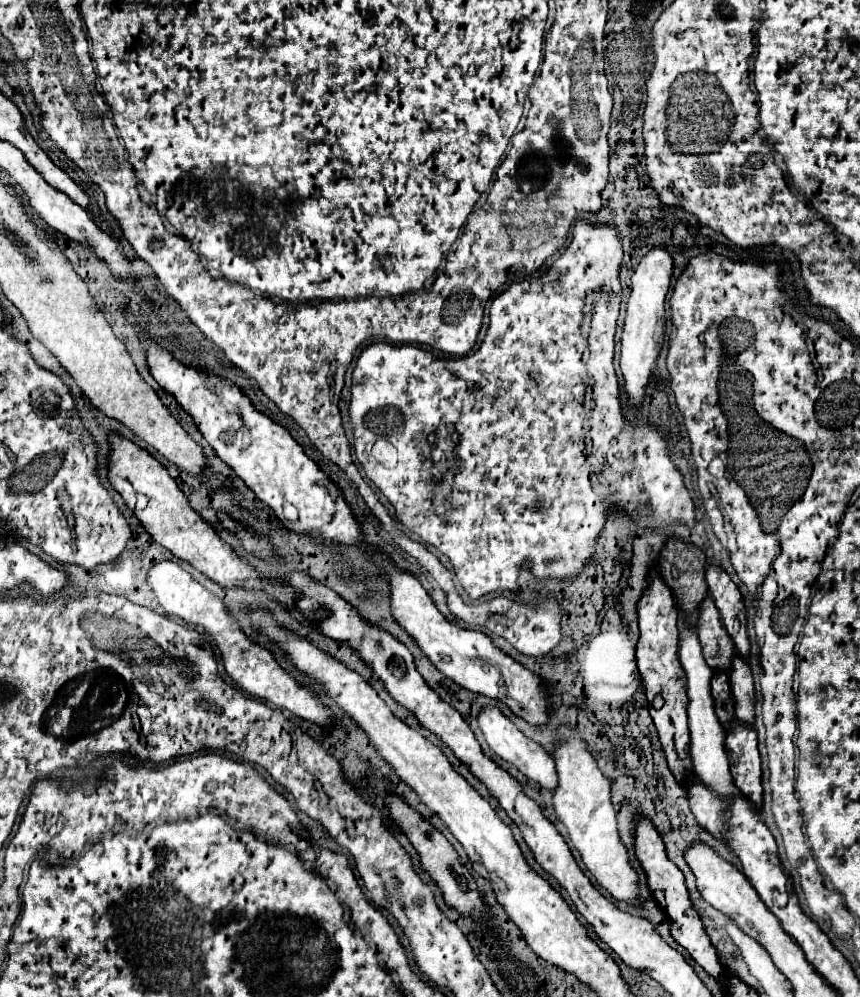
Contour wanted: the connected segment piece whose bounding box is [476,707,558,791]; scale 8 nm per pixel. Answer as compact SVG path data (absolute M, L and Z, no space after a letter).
M482 707L480 713L478 713L478 725L486 737L486 743L490 745L492 753L496 753L500 759L508 761L510 765L518 767L528 779L532 781L538 781L542 787L546 789L554 789L556 787L556 769L554 769L554 759L536 743L536 741L530 741L498 707Z

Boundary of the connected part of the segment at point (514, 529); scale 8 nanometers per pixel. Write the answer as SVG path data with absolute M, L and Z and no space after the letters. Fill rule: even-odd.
M578 221L576 227L574 227L574 235L572 235L570 245L566 247L566 251L564 251L554 263L550 263L550 265L546 267L544 275L540 275L540 277L536 277L536 279L530 279L530 281L516 281L516 283L512 283L506 291L502 291L500 295L496 295L496 299L492 301L492 307L490 307L490 325L488 325L486 337L484 337L484 341L482 341L482 347L480 347L478 351L468 353L468 355L464 355L464 357L446 357L446 359L444 359L444 357L442 357L442 359L438 357L438 359L436 359L432 353L428 353L428 351L424 351L424 349L418 349L418 347L414 347L414 345L394 346L381 341L372 343L370 347L366 347L366 349L360 353L358 361L356 361L356 367L354 367L354 373L352 373L352 401L350 401L350 421L352 421L352 427L354 427L354 449L356 449L356 457L358 457L358 461L362 463L368 479L370 479L372 483L376 483L376 487L378 487L378 489L388 497L388 501L394 505L394 509L396 509L396 519L398 519L404 527L408 527L412 533L420 535L420 539L422 539L424 543L434 545L438 551L442 551L442 553L452 561L452 567L454 567L454 571L456 571L458 581L462 583L462 587L466 589L466 593L468 593L472 599L478 599L478 597L482 597L482 595L486 595L486 593L504 591L504 589L516 591L516 589L518 589L518 573L520 573L520 569L522 569L522 563L524 563L524 567L530 567L538 579L550 579L550 577L568 579L568 577L576 577L576 575L582 571L584 563L586 563L586 561L590 559L590 555L594 553L596 537L600 535L602 525L604 525L604 521L606 521L606 511L608 511L612 505L618 505L620 509L624 509L624 511L628 511L628 513L640 511L642 517L644 517L650 525L654 525L654 527L660 525L660 523L664 523L664 521L666 521L666 523L670 523L670 521L684 521L684 523L688 523L688 525L694 523L694 503L692 503L692 499L690 499L690 493L688 493L686 487L684 487L684 481L682 481L680 471L676 469L676 465L674 465L674 463L670 461L670 457L668 457L666 439L662 437L662 433L658 433L658 429L652 427L652 425L648 425L648 423L640 423L640 425L632 427L632 425L628 425L628 423L624 421L624 417L622 417L622 413L620 413L618 381L616 381L614 363L612 363L612 359L614 359L614 331L616 331L616 319L618 319L618 307L620 307L620 285L618 285L618 283L620 283L620 281L618 281L620 263L622 263L622 245L620 245L614 229L608 227L608 225L596 227L596 225L590 223L590 221ZM380 439L382 439L382 441L388 441L388 443L394 447L394 451L396 451L396 463L392 463L392 465L382 465L382 461L374 457L372 445L376 445L376 441L380 441ZM427 458L430 459L431 467L426 469L426 473L424 473L424 471L422 471L422 465L424 465L424 461ZM462 459L470 459L470 465L460 465ZM446 475L448 475L448 485L446 485L444 489L440 489L442 483L438 483L438 481L440 481L442 477L446 477Z

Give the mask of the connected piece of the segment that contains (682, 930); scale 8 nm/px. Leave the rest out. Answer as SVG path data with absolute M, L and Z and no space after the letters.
M638 817L636 819L636 831L634 831L634 851L636 851L636 859L642 865L646 879L648 879L648 887L650 889L662 889L666 895L666 905L664 905L664 913L668 915L668 925L670 925L670 933L674 937L674 941L678 945L682 945L690 957L702 965L712 977L720 977L722 975L722 963L718 957L718 951L712 947L702 921L698 917L698 913L694 911L690 897L688 897L688 889L684 883L684 875L682 871L668 859L666 855L666 847L664 841L660 841L660 833L656 831L654 823L648 817Z

